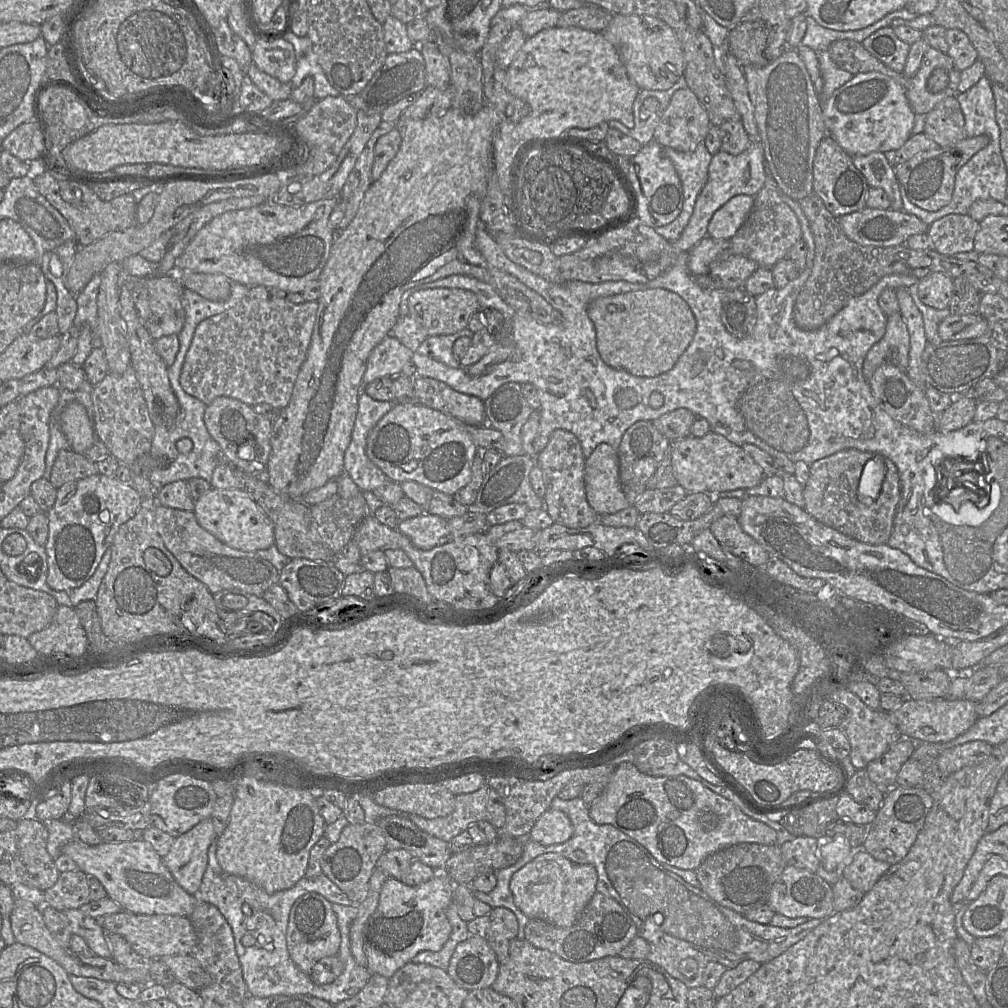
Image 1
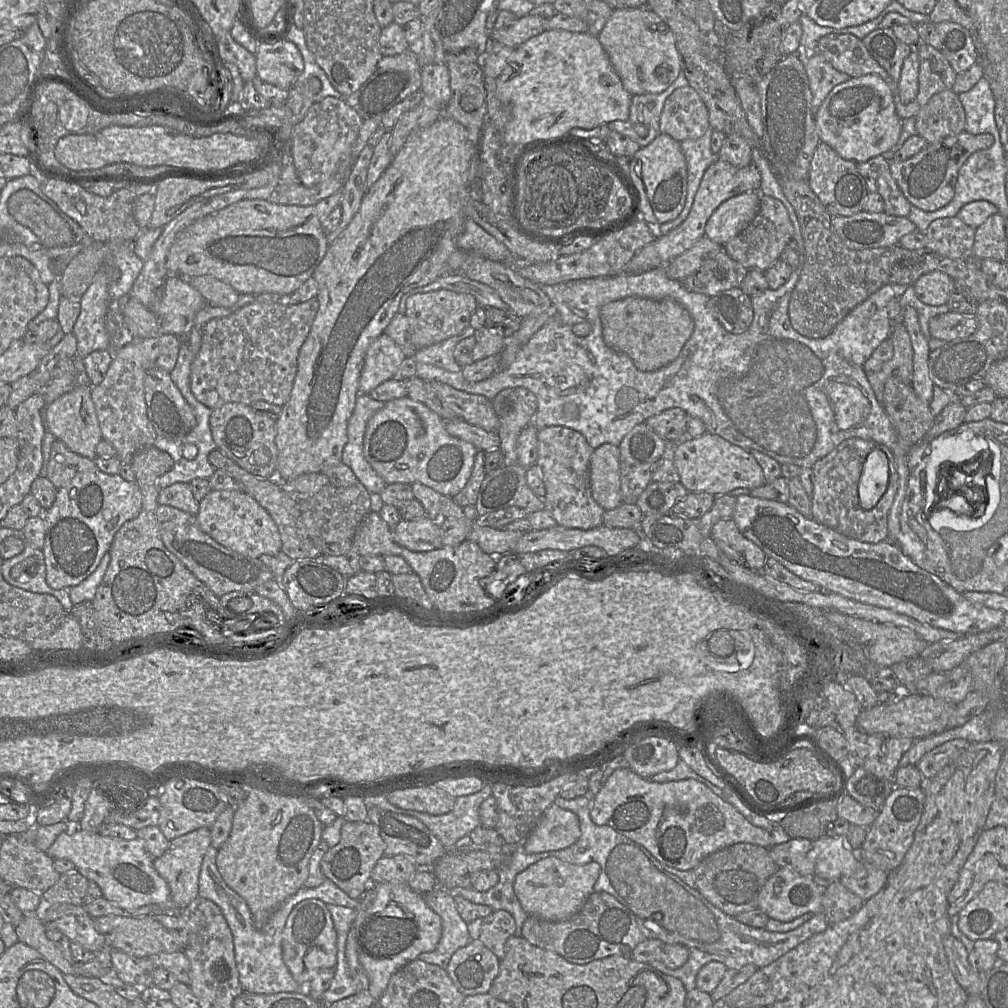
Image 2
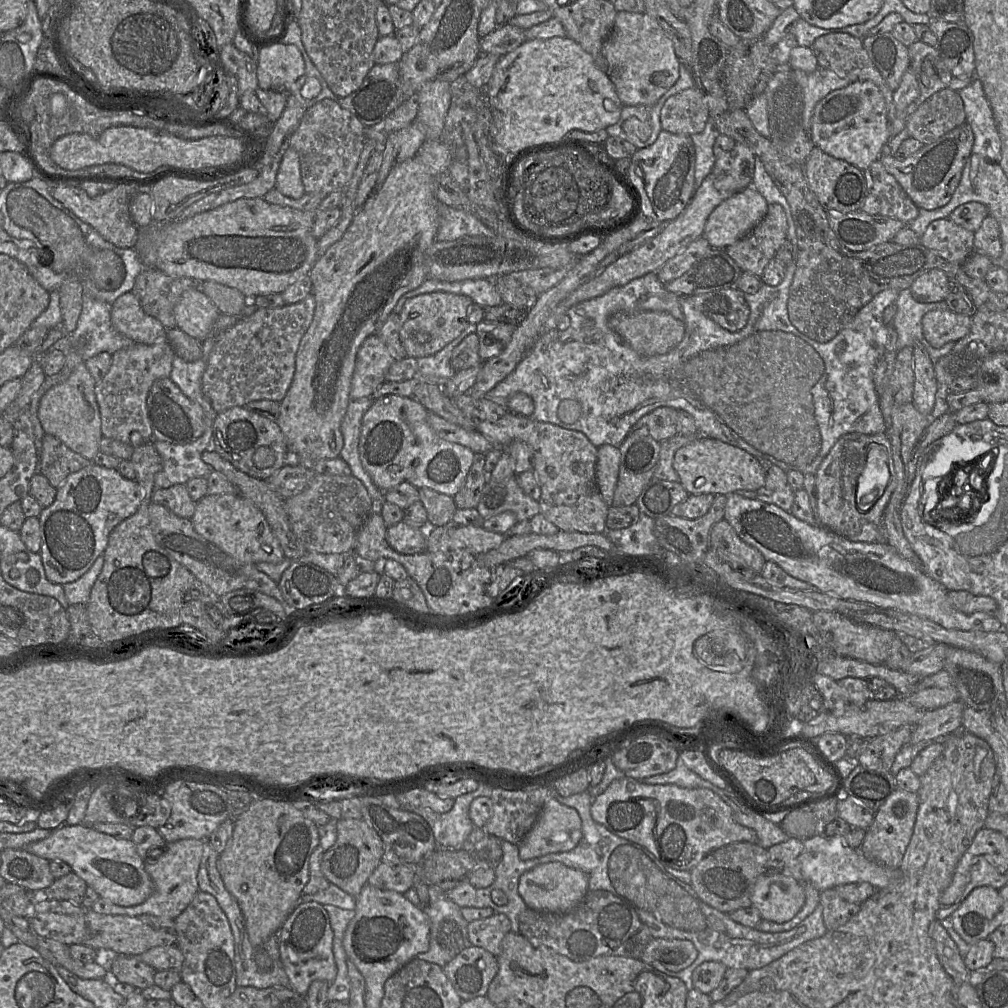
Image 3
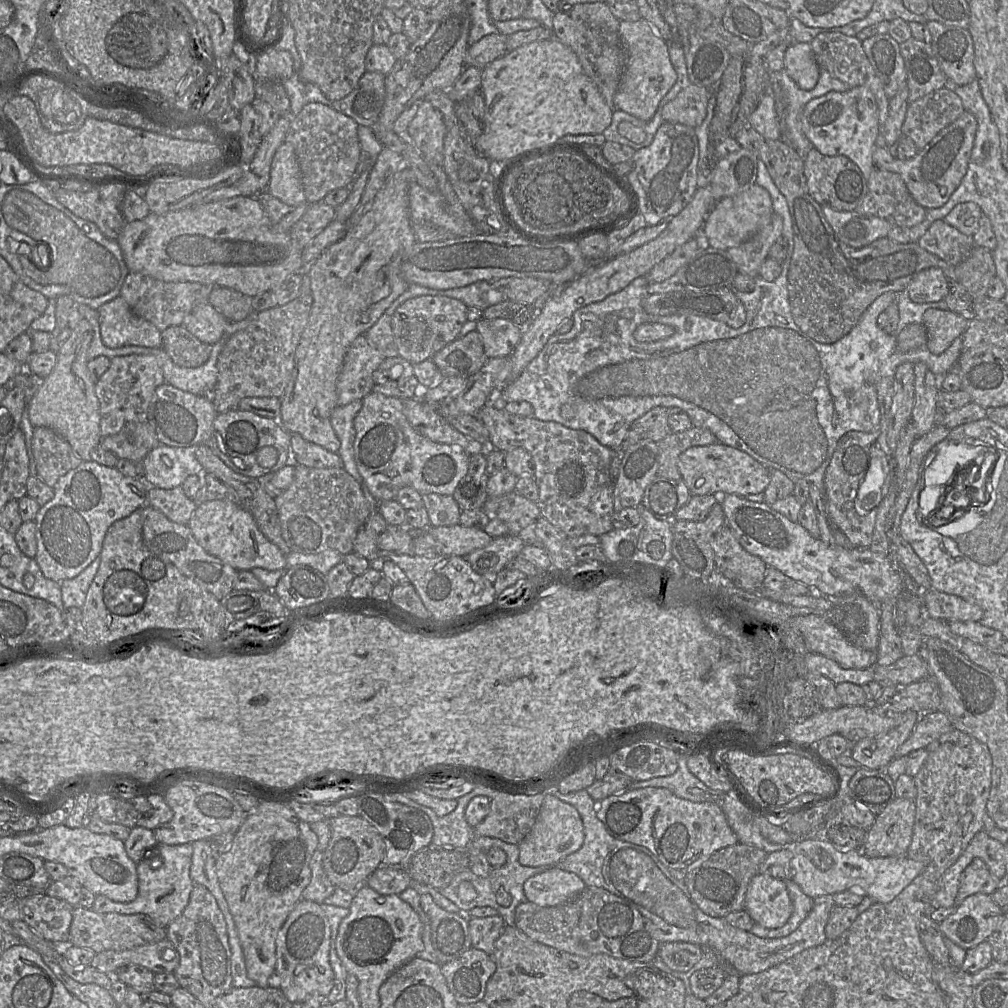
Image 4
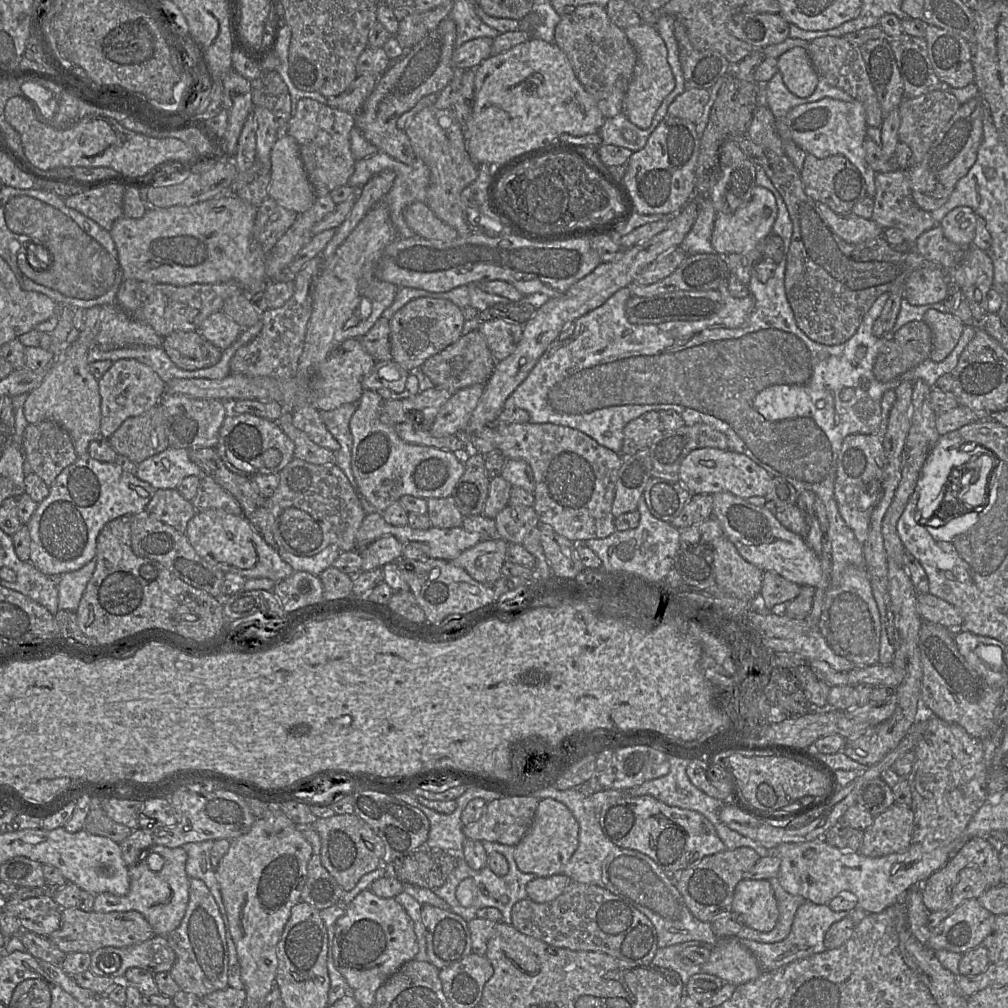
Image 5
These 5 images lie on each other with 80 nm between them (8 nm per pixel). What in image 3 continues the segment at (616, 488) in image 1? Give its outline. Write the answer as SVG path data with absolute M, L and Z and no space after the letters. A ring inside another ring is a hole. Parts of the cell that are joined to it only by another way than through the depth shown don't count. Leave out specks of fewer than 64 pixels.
M608 444L597 447L597 450L596 483L602 499L611 506L618 480L620 451L618 447Z

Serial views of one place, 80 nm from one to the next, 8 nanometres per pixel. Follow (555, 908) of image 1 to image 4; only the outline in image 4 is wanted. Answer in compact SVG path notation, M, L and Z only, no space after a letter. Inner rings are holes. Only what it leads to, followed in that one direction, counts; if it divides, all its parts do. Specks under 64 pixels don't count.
M551 867L527 879L523 891L529 902L541 907L551 907L576 897L585 886L584 881L576 874Z

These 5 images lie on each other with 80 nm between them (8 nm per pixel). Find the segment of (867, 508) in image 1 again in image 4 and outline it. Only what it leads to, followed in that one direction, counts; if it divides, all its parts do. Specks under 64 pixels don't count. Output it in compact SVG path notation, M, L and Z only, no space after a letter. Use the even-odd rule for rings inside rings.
M880 427L877 431L867 432L847 432L837 442L829 465L824 476L824 495L825 495L825 510L830 523L833 527L842 531L852 547L868 548L872 542L878 507L874 507L868 513L858 514L855 509L855 498L857 490L861 484L870 464L870 450L878 442L880 435Z

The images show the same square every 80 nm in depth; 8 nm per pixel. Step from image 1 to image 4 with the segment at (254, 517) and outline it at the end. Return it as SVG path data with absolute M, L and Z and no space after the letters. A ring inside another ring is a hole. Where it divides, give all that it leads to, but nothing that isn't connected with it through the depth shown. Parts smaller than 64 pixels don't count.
M213 500L197 506L187 525L200 546L238 571L256 567L272 571L286 566L281 550L259 530L253 516L233 501Z

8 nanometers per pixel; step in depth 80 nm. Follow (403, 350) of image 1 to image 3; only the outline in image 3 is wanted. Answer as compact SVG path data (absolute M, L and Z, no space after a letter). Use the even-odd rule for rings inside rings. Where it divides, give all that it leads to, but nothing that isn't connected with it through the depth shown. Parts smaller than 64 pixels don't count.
M377 334L367 337L357 352L350 401L371 398L373 392L385 382L385 374L394 361Z

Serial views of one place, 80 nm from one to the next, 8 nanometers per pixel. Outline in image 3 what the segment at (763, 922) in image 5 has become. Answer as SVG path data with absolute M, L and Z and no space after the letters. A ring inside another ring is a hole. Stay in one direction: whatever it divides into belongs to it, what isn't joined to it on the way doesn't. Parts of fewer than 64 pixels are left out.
M765 872L754 884L751 905L758 910L763 920L787 922L804 904L804 889L790 876L778 872Z

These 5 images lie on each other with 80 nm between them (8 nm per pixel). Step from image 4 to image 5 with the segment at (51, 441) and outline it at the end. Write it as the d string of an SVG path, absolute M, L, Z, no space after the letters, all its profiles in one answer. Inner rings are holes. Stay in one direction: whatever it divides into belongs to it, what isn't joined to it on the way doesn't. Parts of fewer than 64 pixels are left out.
M51 421L28 423L23 432L23 449L32 472L49 487L77 459L71 436Z

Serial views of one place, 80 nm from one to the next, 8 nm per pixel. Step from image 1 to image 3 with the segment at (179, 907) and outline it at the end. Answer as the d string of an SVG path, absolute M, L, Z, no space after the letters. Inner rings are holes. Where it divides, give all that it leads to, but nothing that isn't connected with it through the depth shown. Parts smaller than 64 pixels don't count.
M63 824L52 830L47 838L22 849L49 861L66 862L100 897L119 906L141 904L153 892L153 882L145 870L145 861L137 853L133 841L98 832L93 826Z

